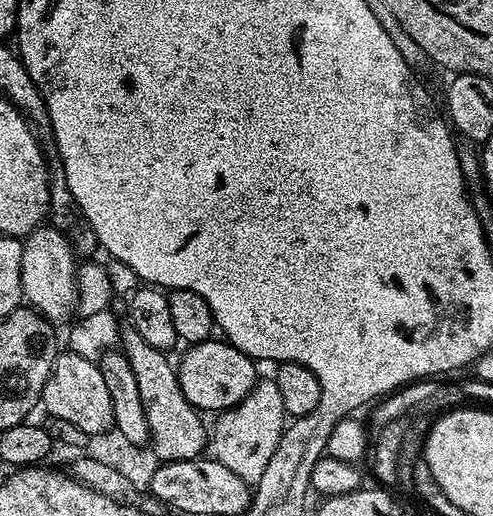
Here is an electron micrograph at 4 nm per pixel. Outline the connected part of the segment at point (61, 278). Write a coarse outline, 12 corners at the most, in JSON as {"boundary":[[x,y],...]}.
{"boundary":[[45,223],[23,241],[23,298],[48,321],[77,308],[79,257]]}

